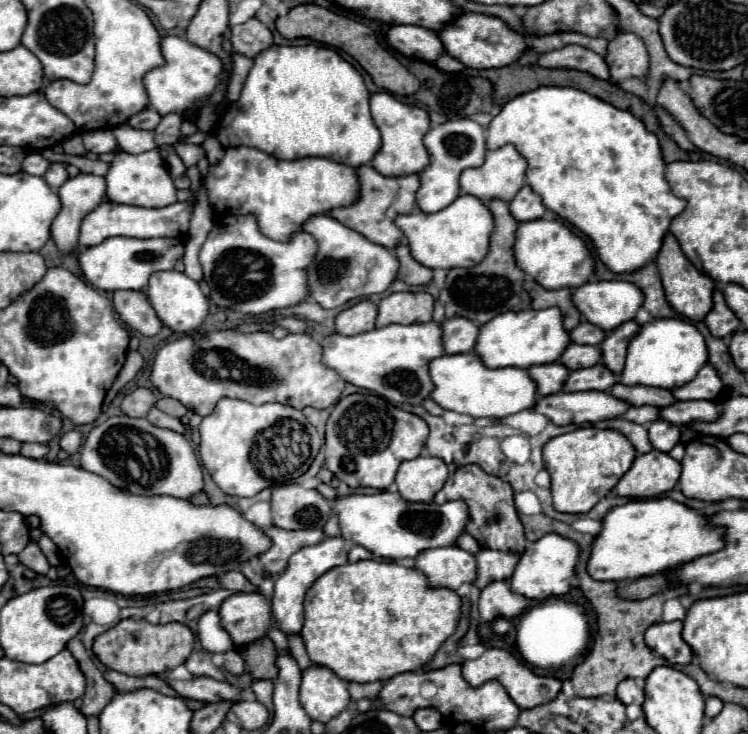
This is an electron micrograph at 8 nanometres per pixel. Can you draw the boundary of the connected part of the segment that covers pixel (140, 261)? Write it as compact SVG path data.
M114 236L106 238L106 242L98 246L90 246L80 252L80 268L86 280L100 290L114 292L114 290L148 290L148 278L160 270L172 270L174 264L184 256L184 240L182 238L124 238Z

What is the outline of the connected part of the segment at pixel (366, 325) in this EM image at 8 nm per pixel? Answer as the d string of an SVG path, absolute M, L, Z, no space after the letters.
M362 300L362 302L350 306L348 310L342 310L336 316L336 332L344 334L344 336L370 332L370 330L374 330L376 314L378 314L376 304Z

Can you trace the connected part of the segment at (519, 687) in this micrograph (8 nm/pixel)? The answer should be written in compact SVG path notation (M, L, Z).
M490 648L476 660L466 660L462 664L462 674L470 686L482 686L488 680L498 680L506 688L506 692L510 694L510 698L516 702L516 706L520 710L534 708L534 706L540 706L540 704L554 700L562 688L562 682L558 678L534 674L522 660L518 660L516 656L512 656L510 652L500 650L500 648Z

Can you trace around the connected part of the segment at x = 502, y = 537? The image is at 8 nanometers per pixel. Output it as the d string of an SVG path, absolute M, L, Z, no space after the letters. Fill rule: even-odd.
M468 464L458 468L444 484L444 488L434 496L436 504L450 502L450 500L464 500L470 508L470 524L466 528L468 534L472 534L482 548L490 550L512 550L512 552L524 552L526 548L526 536L522 522L518 518L518 512L514 508L514 492L512 486L498 476L486 474L480 466Z

